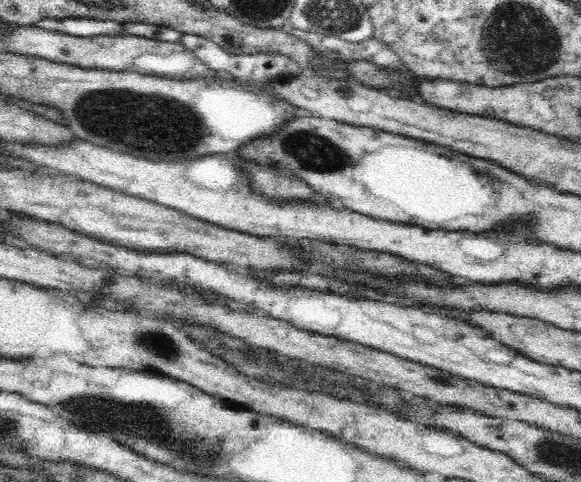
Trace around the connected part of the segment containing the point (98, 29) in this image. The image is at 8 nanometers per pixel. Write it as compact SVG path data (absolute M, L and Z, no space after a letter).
M44 18L36 22L38 28L57 30L74 37L105 37L122 35L122 25L112 20L92 18Z

